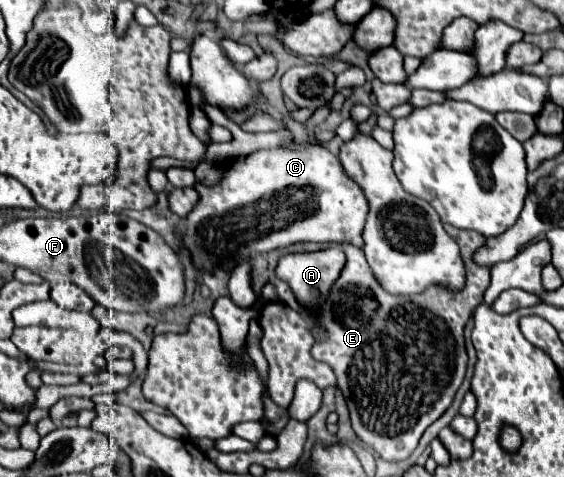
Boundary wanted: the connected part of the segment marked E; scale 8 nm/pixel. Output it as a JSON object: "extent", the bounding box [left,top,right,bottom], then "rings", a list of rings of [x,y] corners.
{"extent":[311,225,489,461],"rings":[[[445,225],[445,231],[457,241],[461,249],[461,257],[465,263],[465,285],[459,291],[449,291],[447,287],[431,285],[429,289],[413,297],[397,297],[383,291],[367,265],[363,249],[357,249],[351,243],[343,243],[341,247],[347,255],[347,263],[321,311],[321,323],[325,323],[329,339],[325,343],[315,343],[311,349],[317,361],[331,365],[337,377],[337,387],[341,389],[349,407],[351,423],[357,437],[363,443],[371,445],[375,453],[385,461],[405,461],[415,451],[423,431],[433,421],[437,421],[437,417],[441,417],[451,405],[467,369],[463,329],[473,309],[483,301],[485,289],[489,287],[489,269],[475,265],[471,259],[473,251],[485,241],[485,237],[477,231],[465,231],[453,225]]]}

